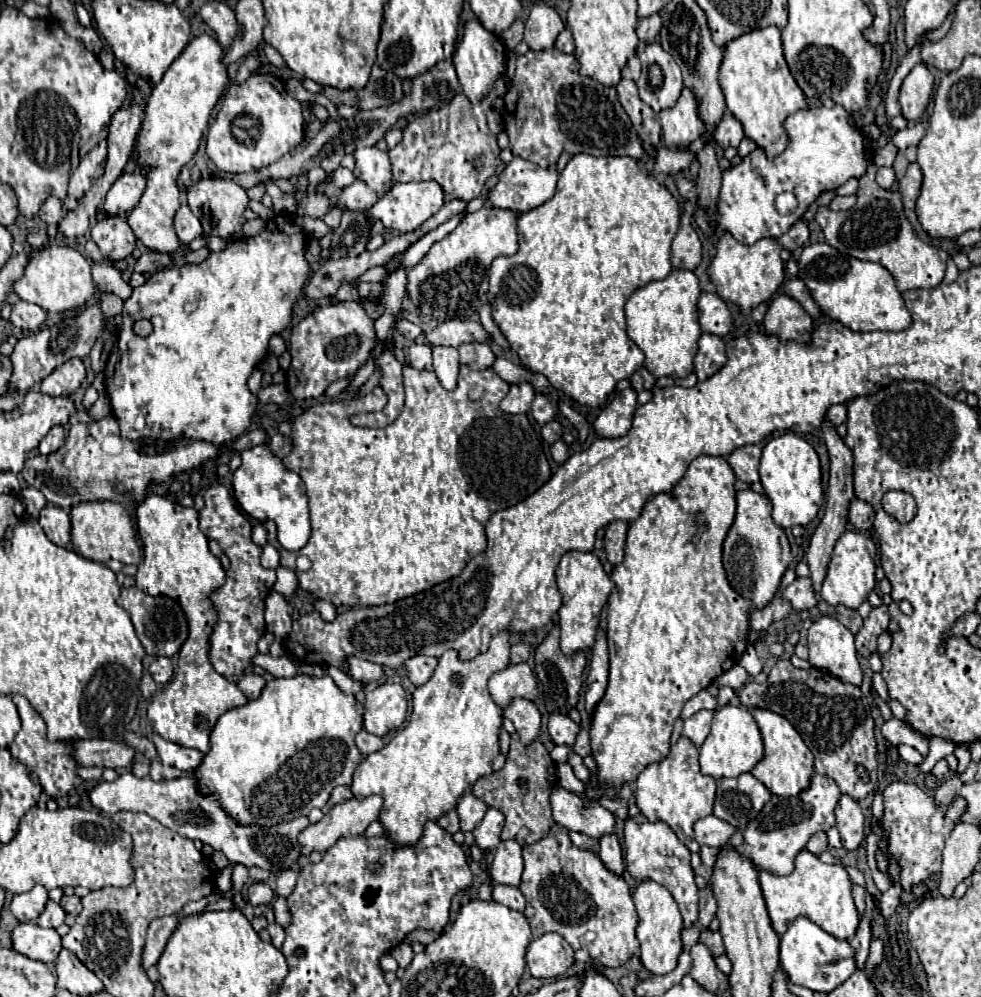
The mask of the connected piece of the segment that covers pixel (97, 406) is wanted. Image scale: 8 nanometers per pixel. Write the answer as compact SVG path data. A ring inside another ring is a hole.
M101 394L99 400L97 400L97 402L95 402L91 407L91 416L92 418L95 418L95 420L99 420L99 418L105 418L110 414L111 408L109 398L107 398L105 394Z

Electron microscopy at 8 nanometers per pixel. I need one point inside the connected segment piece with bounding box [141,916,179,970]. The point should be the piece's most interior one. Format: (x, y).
(160, 929)

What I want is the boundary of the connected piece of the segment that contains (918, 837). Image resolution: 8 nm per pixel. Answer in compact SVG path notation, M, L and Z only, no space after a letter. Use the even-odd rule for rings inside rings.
M891 782L883 790L885 798L885 818L883 824L889 830L889 854L901 862L901 880L899 884L911 890L913 884L927 880L931 874L941 868L941 852L945 840L949 838L953 826L957 824L961 812L965 810L965 800L957 798L949 810L943 810L933 804L933 798L925 794L917 784Z

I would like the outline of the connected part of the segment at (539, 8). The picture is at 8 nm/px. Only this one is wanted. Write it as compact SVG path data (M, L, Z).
M533 4L525 22L525 42L531 50L549 50L555 44L557 34L565 28L555 8L547 4Z

